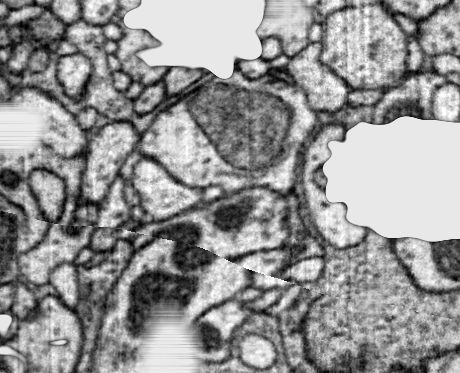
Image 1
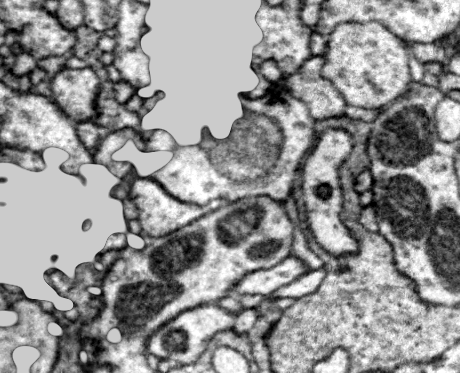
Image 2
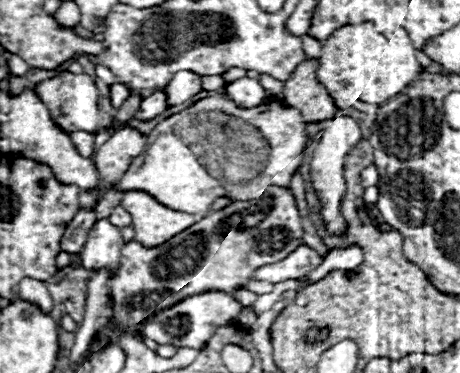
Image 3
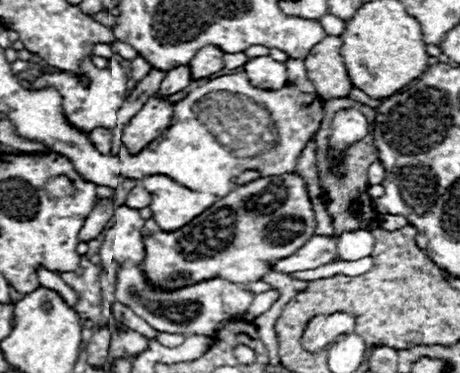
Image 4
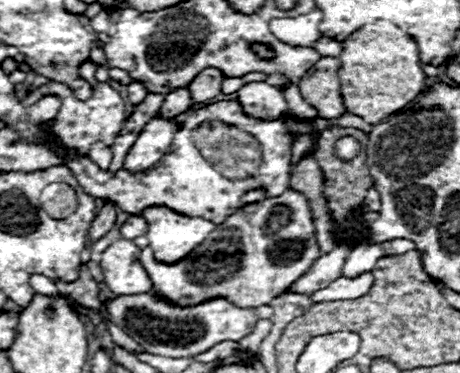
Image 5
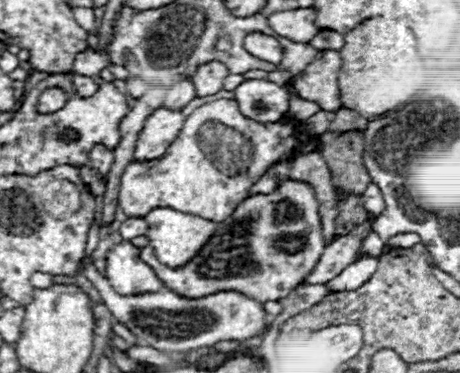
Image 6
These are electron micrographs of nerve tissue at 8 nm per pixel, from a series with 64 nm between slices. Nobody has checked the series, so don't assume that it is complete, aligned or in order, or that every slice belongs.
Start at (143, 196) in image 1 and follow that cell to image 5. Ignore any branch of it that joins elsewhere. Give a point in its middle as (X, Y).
(173, 237)

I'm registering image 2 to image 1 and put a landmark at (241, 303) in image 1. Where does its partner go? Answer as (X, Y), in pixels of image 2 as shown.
(214, 313)

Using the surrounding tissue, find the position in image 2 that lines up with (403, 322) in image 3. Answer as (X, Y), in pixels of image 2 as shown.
(397, 329)

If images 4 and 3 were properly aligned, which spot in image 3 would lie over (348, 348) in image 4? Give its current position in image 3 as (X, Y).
(340, 354)

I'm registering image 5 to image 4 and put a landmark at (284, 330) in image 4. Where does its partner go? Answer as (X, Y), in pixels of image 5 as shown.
(285, 355)

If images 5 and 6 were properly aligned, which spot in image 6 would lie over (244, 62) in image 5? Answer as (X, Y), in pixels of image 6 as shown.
(244, 59)

